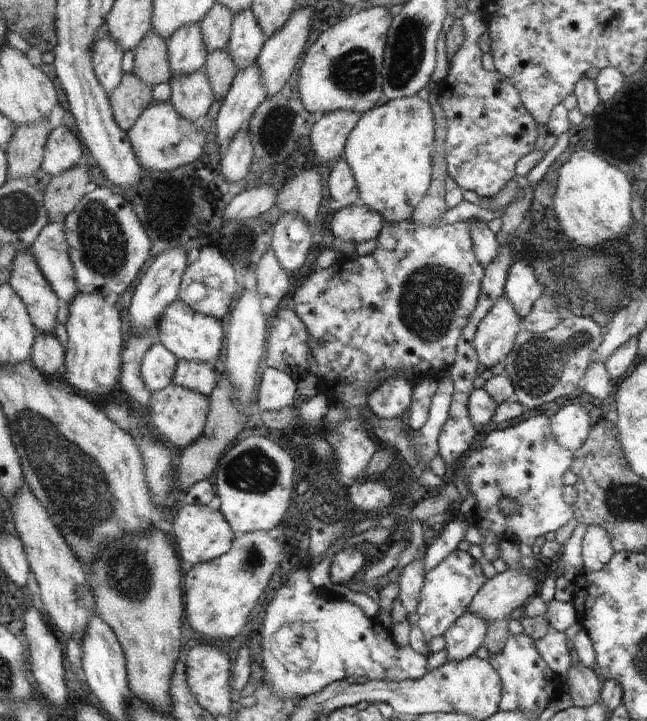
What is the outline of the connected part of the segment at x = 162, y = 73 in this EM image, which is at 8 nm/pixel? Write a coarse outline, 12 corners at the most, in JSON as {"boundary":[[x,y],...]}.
{"boundary":[[152,29],[134,51],[134,74],[170,83],[168,42]]}

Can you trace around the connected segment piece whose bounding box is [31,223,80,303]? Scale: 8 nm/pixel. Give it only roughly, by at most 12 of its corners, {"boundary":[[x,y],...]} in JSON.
{"boundary":[[50,223],[32,248],[65,302],[80,290],[64,223]]}

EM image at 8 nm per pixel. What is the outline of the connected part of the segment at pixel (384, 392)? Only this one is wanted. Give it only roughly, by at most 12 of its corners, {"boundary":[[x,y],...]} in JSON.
{"boundary":[[389,377],[370,396],[381,419],[401,419],[412,410],[414,388]]}

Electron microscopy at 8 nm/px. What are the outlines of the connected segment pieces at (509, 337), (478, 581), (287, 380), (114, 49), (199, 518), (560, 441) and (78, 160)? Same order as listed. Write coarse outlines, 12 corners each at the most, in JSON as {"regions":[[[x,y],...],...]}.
{"regions":[[[501,296],[477,324],[472,341],[485,369],[513,350],[519,322]],[[456,549],[424,579],[418,626],[443,637],[483,587],[484,562]],[[265,367],[258,406],[277,411],[297,405],[297,381]],[[106,32],[94,45],[94,72],[109,98],[125,76],[123,52]],[[183,505],[172,519],[189,564],[225,556],[237,534],[220,509]],[[565,401],[548,418],[553,441],[573,453],[588,436],[588,406]],[[67,126],[52,130],[42,170],[51,178],[83,164],[85,147]]]}

